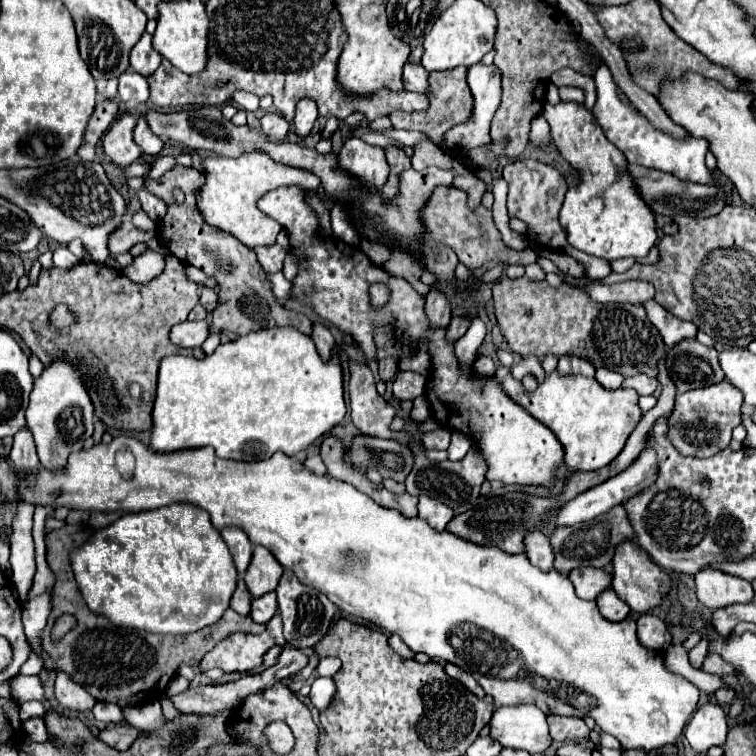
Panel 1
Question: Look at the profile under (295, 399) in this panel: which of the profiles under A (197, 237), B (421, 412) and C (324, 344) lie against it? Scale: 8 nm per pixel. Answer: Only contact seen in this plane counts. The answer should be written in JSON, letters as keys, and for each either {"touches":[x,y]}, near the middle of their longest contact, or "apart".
{"A":{"touches":[274,326]},"B":"apart","C":{"touches":[319,351]}}

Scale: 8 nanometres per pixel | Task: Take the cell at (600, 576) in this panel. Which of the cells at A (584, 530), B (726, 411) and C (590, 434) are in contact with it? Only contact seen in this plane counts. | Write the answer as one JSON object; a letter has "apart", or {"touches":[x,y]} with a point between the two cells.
{"A":{"touches":[584,566]},"B":"apart","C":"apart"}

